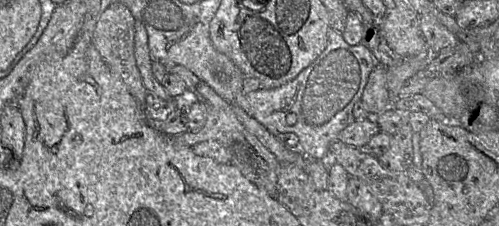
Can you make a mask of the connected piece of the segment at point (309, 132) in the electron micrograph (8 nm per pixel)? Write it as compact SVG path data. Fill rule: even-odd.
M330 28L324 51L290 82L274 88L259 89L245 95L251 109L251 117L277 137L282 133L294 133L299 139L298 149L307 159L321 160L328 155L330 145L338 134L355 121L353 106L361 99L369 75L377 62L366 44L349 45L339 33Z

